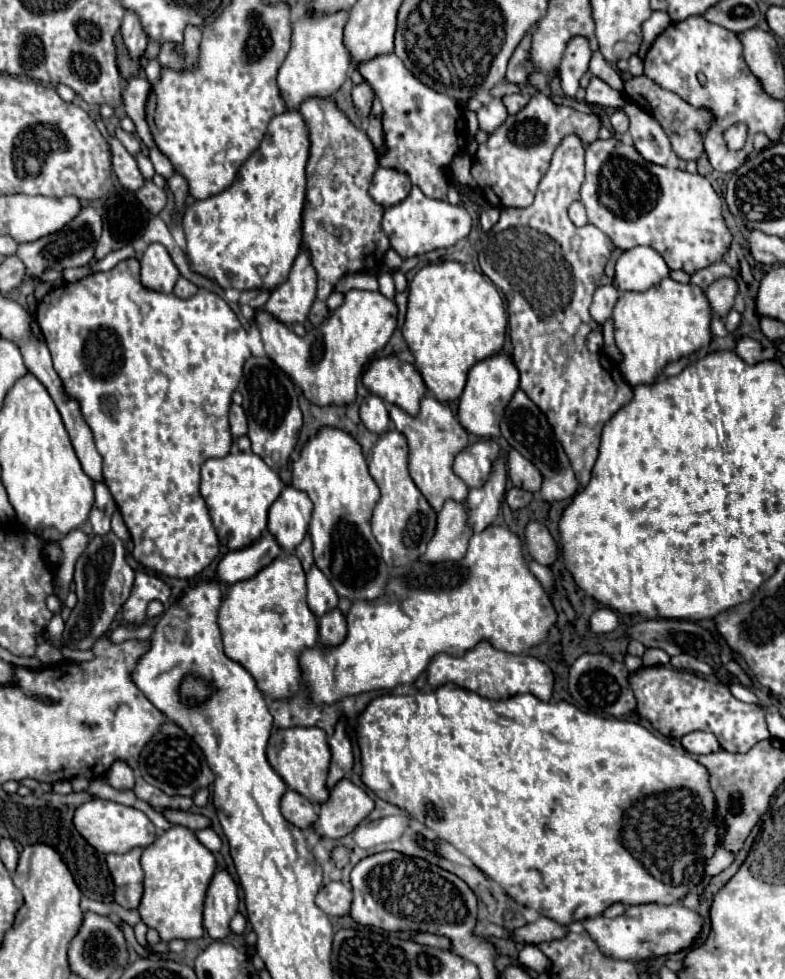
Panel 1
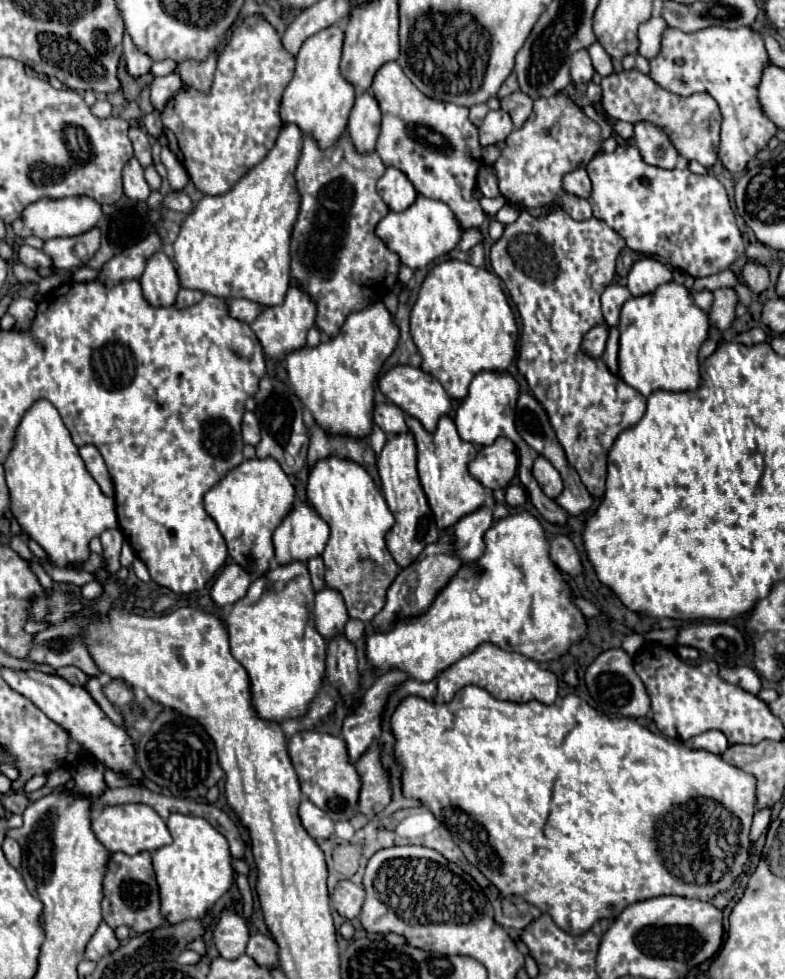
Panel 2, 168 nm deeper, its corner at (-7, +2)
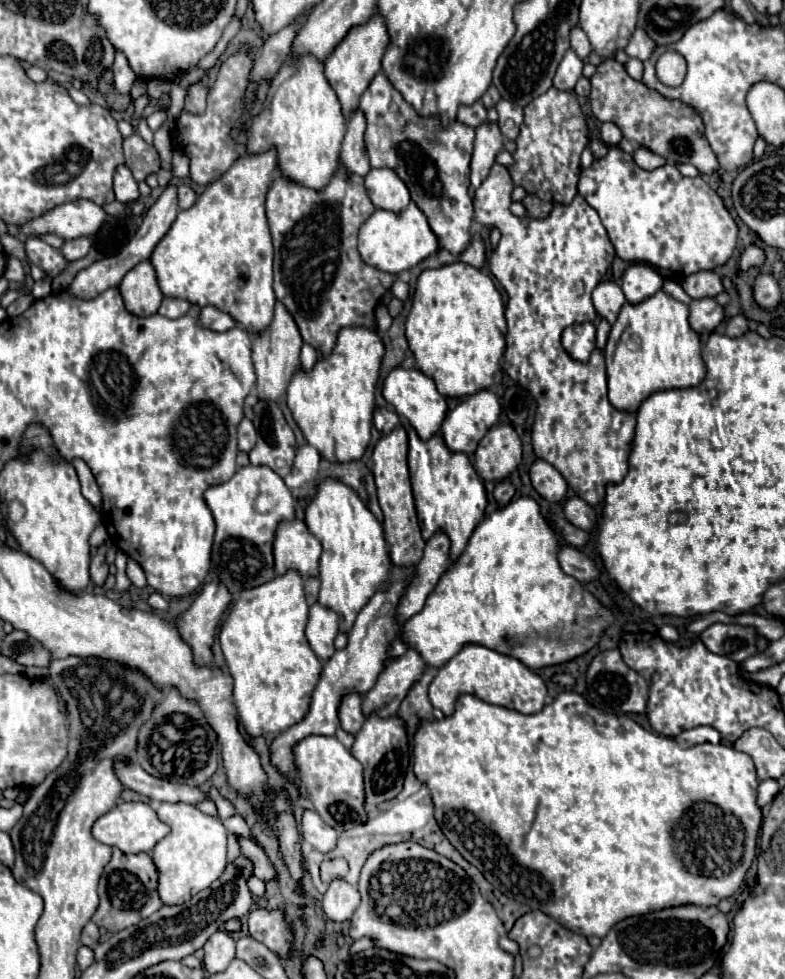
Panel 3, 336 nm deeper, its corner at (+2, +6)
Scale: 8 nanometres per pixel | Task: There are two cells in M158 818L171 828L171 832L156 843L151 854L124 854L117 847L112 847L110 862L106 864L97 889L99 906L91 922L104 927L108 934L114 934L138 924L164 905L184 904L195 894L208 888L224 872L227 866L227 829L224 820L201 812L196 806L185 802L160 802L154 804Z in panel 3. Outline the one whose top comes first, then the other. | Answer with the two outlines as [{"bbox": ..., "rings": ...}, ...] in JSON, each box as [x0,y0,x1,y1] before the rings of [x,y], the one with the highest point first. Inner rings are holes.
[{"bbox":[151,802,227,905],"rings":[[[160,802],[154,807],[158,818],[171,828],[151,853],[158,869],[158,892],[165,905],[184,904],[218,880],[226,869],[227,829],[223,825],[224,820],[209,816],[192,804]]]},{"bbox":[91,847,165,934],"rings":[[[112,847],[110,862],[106,864],[97,889],[99,906],[94,912],[91,922],[104,927],[108,934],[114,934],[138,924],[148,918],[165,904],[158,892],[158,869],[151,854],[124,854],[117,847]]]}]

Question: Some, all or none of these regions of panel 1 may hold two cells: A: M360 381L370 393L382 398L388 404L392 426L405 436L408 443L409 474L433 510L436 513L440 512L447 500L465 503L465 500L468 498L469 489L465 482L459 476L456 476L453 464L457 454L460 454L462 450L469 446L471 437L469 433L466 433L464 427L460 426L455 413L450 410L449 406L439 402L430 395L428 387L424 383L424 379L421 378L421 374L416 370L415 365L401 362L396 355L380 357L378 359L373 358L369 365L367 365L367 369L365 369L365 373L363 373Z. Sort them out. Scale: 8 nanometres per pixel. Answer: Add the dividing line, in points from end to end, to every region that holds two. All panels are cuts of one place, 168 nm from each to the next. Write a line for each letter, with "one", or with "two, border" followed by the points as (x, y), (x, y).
A: two, border (429, 394), (420, 401), (420, 407), (416, 415), (408, 413), (398, 405), (388, 405)

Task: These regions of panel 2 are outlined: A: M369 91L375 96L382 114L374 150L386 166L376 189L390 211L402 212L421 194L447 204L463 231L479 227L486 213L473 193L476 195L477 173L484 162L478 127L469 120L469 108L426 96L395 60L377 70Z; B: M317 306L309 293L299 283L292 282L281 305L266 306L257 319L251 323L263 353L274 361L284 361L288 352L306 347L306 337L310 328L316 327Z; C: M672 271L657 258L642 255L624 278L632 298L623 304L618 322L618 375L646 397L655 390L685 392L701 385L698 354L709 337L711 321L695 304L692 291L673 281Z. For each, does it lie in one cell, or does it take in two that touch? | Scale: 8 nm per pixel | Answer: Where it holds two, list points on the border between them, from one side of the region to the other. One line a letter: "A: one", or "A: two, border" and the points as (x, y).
A: two, border (386, 167), (391, 165), (400, 169), (418, 193)
B: one
C: two, border (672, 281), (661, 283), (648, 293), (632, 296)

